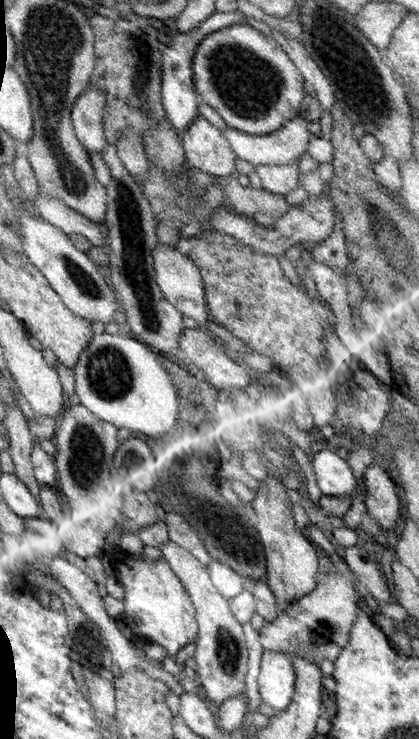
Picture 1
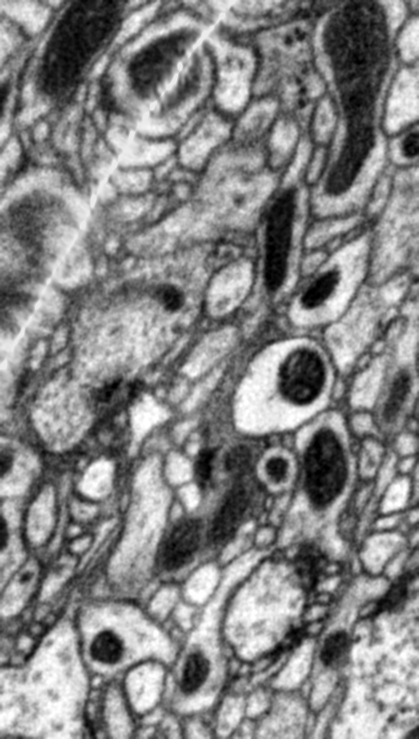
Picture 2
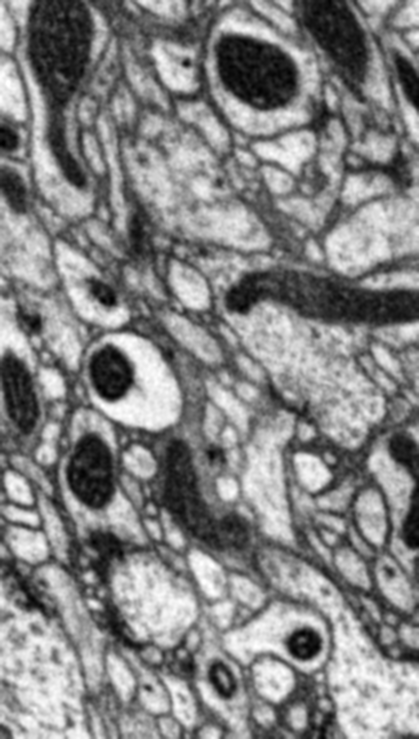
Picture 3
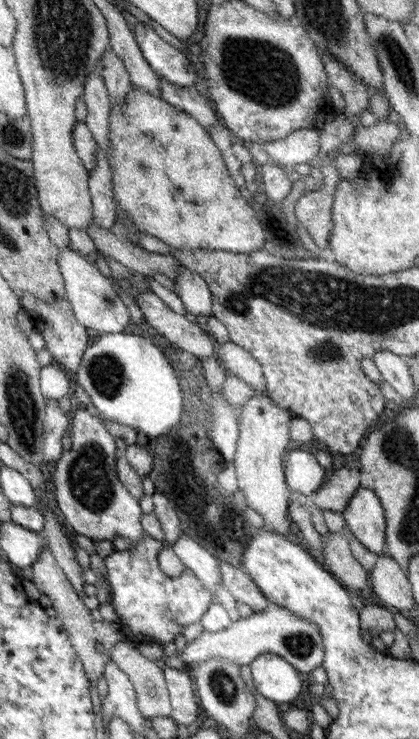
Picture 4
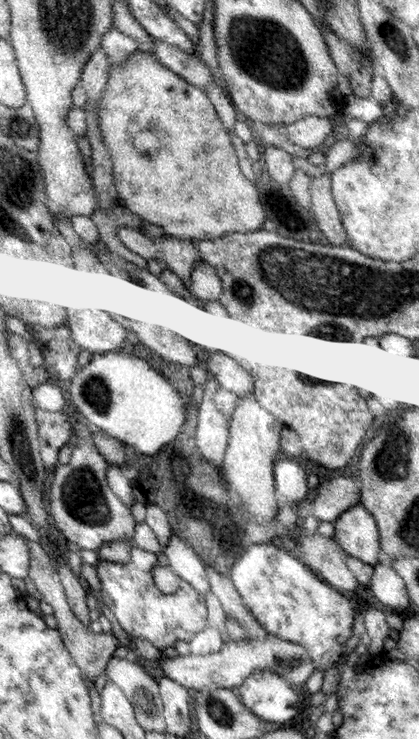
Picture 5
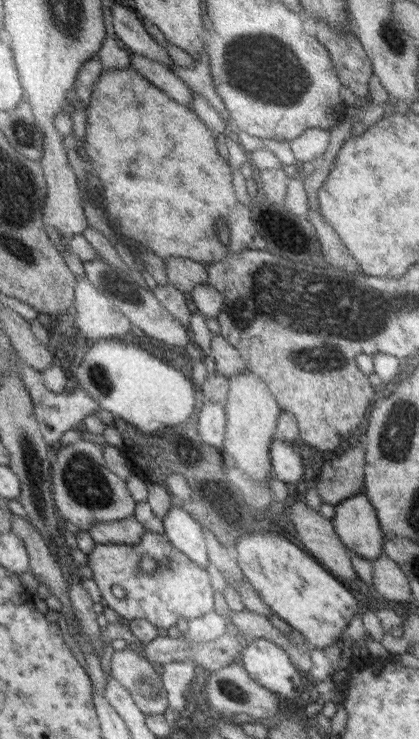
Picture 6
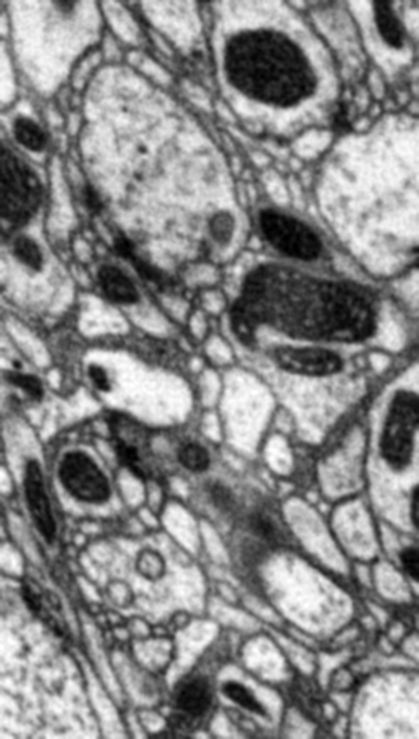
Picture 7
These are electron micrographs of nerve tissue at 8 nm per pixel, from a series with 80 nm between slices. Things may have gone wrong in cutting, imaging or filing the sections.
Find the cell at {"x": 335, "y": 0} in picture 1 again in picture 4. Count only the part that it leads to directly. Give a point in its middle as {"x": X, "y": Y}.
{"x": 398, "y": 7}

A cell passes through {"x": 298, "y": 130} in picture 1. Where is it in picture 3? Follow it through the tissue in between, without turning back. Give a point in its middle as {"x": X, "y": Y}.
{"x": 291, "y": 151}

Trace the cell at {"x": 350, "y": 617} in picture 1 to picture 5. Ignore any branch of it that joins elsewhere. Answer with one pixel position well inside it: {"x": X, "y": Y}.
{"x": 227, "y": 669}

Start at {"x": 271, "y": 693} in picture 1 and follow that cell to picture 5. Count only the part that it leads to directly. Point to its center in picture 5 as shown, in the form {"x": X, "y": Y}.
{"x": 264, "y": 694}

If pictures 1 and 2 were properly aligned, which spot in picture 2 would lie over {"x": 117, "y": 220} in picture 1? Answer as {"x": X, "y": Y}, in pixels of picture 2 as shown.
{"x": 292, "y": 221}

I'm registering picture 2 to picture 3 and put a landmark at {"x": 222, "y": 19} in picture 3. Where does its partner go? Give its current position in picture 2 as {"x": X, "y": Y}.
{"x": 201, "y": 15}

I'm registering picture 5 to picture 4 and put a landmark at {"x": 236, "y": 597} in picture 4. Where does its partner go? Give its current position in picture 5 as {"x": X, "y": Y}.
{"x": 230, "y": 619}

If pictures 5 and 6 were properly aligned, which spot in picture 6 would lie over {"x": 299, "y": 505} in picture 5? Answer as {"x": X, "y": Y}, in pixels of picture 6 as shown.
{"x": 302, "y": 492}

